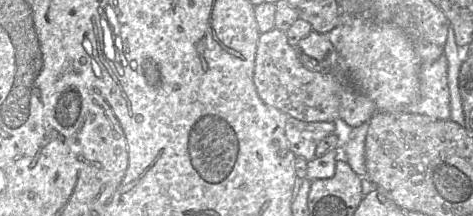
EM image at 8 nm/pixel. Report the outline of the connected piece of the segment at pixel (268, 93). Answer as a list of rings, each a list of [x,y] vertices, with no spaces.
[[[273,28],[260,34],[253,80],[261,100],[289,117],[307,123],[340,119],[337,80],[331,73],[312,72],[305,68],[298,59],[297,48],[290,46],[284,31]]]

